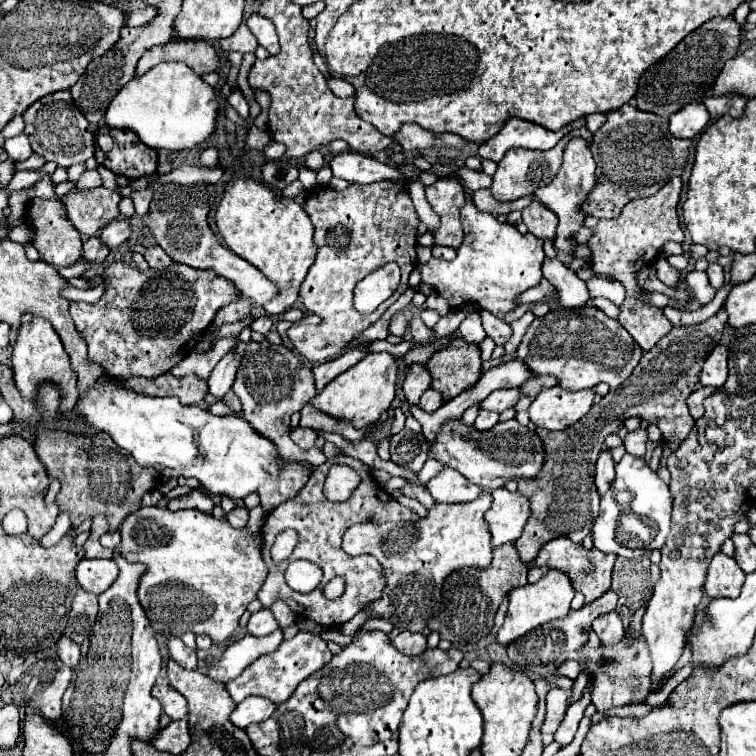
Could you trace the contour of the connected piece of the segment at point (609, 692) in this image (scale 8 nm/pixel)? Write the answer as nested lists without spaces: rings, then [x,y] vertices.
[[[638,635],[630,645],[626,645],[626,637],[612,647],[596,647],[596,649],[580,649],[576,653],[576,661],[586,671],[592,683],[592,703],[596,705],[598,713],[612,707],[640,703],[648,697],[650,689],[650,655],[646,649],[646,641]]]

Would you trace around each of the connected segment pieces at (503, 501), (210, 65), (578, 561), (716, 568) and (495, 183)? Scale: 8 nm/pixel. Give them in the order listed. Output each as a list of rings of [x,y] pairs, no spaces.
[[[496,489],[492,491],[492,507],[486,511],[486,521],[490,525],[492,533],[492,545],[504,545],[514,543],[530,517],[530,501],[518,491],[508,489]]]
[[[202,39],[170,41],[162,47],[148,49],[138,61],[136,75],[144,75],[148,69],[164,61],[184,61],[198,75],[206,75],[220,69],[220,51],[212,43],[202,41]]]
[[[556,537],[556,539],[548,541],[540,549],[538,557],[534,559],[534,565],[538,565],[538,567],[544,567],[546,565],[550,569],[556,569],[556,571],[568,575],[572,587],[576,591],[584,593],[586,603],[592,603],[592,601],[596,601],[598,597],[602,597],[610,589],[610,577],[612,577],[614,561],[616,561],[616,557],[612,553],[608,555],[608,553],[602,553],[602,551],[598,551],[594,547],[592,549],[586,549],[584,545],[578,545],[578,543],[570,541],[568,537]]]
[[[716,553],[708,567],[708,579],[704,583],[704,591],[708,597],[738,597],[744,581],[744,571],[738,569],[734,557],[726,557],[724,553]]]
[[[582,126],[570,133],[566,134],[566,137],[552,149],[548,151],[530,151],[530,149],[510,149],[502,161],[498,163],[498,169],[492,177],[492,195],[494,199],[498,201],[514,201],[514,199],[520,199],[520,197],[526,197],[526,195],[532,195],[534,189],[542,187],[542,185],[548,185],[550,179],[558,173],[560,165],[562,165],[562,151],[564,151],[564,145],[568,143],[568,139],[573,137],[582,137],[585,140],[592,138],[592,133]]]

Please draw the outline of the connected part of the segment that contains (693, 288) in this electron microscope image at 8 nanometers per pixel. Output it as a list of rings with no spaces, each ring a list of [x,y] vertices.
[[[692,271],[686,275],[686,285],[690,289],[690,295],[700,301],[702,305],[710,303],[716,295],[716,289],[710,285],[708,281],[708,275],[706,273],[700,273],[700,271]]]

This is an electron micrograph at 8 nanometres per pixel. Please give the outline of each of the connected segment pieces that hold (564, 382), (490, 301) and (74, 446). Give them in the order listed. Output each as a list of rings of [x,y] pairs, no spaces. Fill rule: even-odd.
[[[590,305],[574,311],[550,311],[548,315],[538,317],[526,331],[516,353],[534,375],[554,375],[558,377],[560,387],[570,391],[596,387],[600,381],[608,383],[610,389],[616,389],[630,377],[642,357],[642,349],[638,349],[636,341],[618,321]]]
[[[470,197],[462,207],[460,221],[464,229],[464,241],[456,251],[456,259],[444,261],[432,257],[428,263],[418,265],[422,283],[432,285],[452,309],[462,307],[464,303],[474,303],[480,309],[486,309],[502,319],[516,307],[516,297],[522,291],[540,283],[544,241],[532,233],[522,235],[514,225],[500,223],[494,215],[478,211]]]
[[[40,429],[34,449],[40,461],[46,465],[48,475],[62,483],[56,503],[60,511],[70,513],[74,527],[78,527],[84,519],[92,519],[102,513],[110,523],[110,531],[116,531],[122,519],[140,509],[142,495],[152,491],[160,481],[160,475],[154,469],[140,467],[130,453],[114,445],[114,441],[104,433],[94,435],[94,439],[86,439],[56,429]],[[62,491],[66,491],[64,499],[60,499]]]

